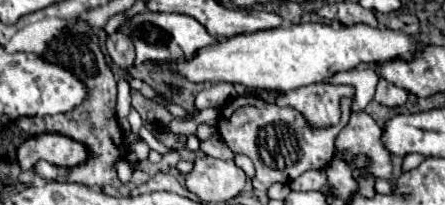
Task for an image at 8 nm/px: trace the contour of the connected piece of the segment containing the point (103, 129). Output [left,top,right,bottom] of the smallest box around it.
[16,18,126,188]

